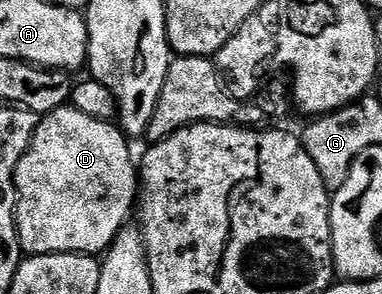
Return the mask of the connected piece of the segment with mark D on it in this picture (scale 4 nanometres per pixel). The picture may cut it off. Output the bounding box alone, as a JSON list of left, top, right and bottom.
[16,103,138,257]

